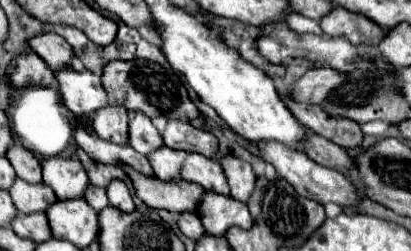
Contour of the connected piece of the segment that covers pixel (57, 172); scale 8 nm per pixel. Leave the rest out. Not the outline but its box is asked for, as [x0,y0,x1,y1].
[43,158,89,200]

